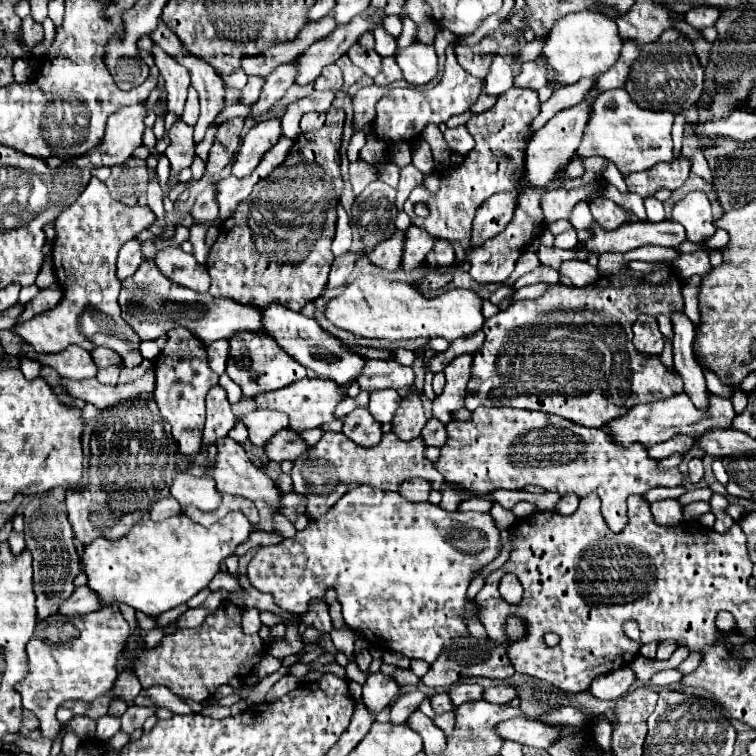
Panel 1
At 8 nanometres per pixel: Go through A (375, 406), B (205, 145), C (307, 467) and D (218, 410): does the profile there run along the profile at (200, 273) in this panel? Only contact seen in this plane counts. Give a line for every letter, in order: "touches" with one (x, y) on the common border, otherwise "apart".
A: apart
B: apart
C: apart
D: apart

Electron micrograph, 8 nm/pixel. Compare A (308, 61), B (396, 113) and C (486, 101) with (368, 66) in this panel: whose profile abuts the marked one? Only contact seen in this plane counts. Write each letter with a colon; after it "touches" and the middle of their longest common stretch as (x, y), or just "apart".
A: touches (349, 48)
B: apart
C: apart

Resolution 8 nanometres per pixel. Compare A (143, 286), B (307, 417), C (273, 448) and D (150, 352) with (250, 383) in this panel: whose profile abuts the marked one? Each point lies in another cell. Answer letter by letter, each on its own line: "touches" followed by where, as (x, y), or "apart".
A: touches (247, 331)
B: touches (279, 388)
C: apart
D: apart

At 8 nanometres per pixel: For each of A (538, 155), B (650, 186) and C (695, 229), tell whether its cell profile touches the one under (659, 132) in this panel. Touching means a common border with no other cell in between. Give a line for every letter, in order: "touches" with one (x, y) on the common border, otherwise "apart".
A: touches (587, 121)
B: touches (649, 168)
C: apart

